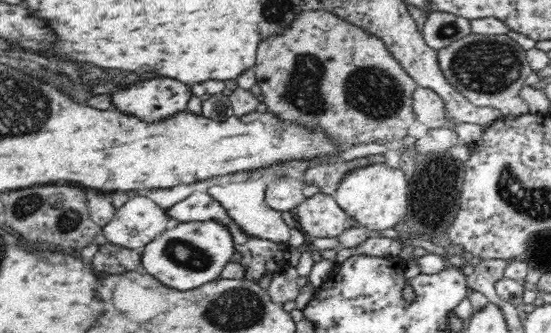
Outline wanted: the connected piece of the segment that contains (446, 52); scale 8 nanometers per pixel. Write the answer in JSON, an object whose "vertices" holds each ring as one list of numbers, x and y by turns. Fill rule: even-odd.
{"vertices":[[471,32,467,36,452,42,449,46,437,49,436,53,445,78,475,106,493,107,500,110,503,116,519,116,529,113,529,104,518,94,519,90,525,86,525,80,533,72,533,69,527,62,526,50,506,34,482,35]]}

